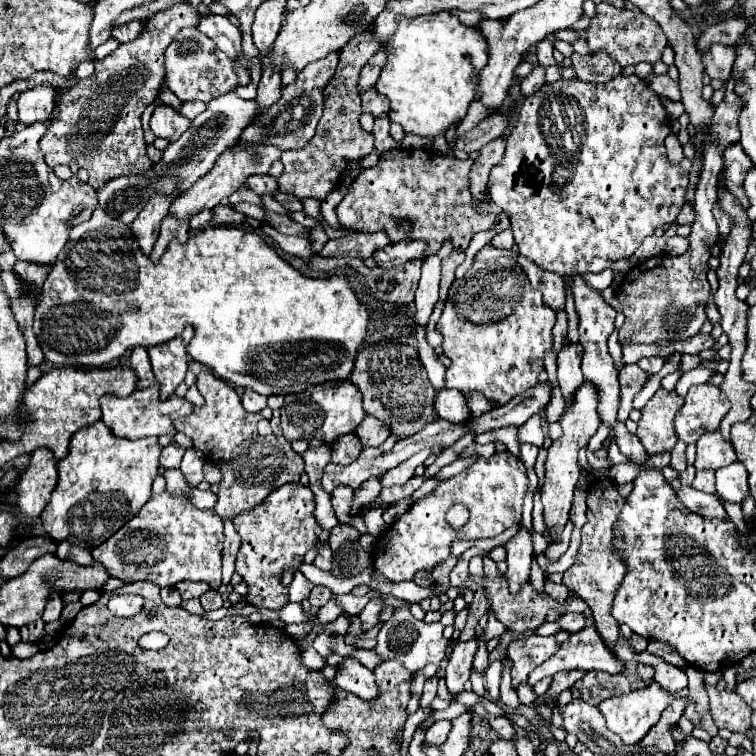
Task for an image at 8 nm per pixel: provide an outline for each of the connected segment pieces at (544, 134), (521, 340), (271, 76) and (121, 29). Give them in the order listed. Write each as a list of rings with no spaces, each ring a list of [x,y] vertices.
[[[619,74],[611,82],[605,82],[605,84],[589,84],[589,82],[581,82],[581,80],[557,80],[553,84],[545,84],[539,92],[525,98],[525,102],[519,110],[519,116],[517,116],[517,124],[515,124],[515,128],[511,128],[511,134],[507,138],[505,156],[489,174],[489,196],[499,208],[503,208],[511,214],[511,228],[515,234],[515,242],[519,244],[519,252],[523,256],[527,256],[529,260],[533,260],[537,266],[557,272],[561,276],[575,276],[575,274],[583,274],[583,272],[601,272],[601,270],[609,268],[611,262],[629,258],[637,250],[637,246],[643,242],[643,238],[651,236],[655,228],[671,224],[675,220],[675,216],[679,214],[679,208],[685,202],[689,174],[667,162],[665,138],[669,136],[669,132],[671,132],[669,116],[661,102],[661,96],[651,90],[647,80],[643,80],[635,74],[631,74],[631,76]]]
[[[501,256],[501,258],[495,258],[491,264],[485,264],[485,262],[477,262],[473,264],[473,268],[469,268],[465,272],[463,278],[455,280],[451,284],[451,290],[449,290],[449,298],[447,298],[447,304],[445,304],[445,310],[437,322],[437,332],[443,334],[443,352],[445,356],[451,360],[451,366],[447,368],[447,376],[445,376],[445,386],[447,388],[455,388],[459,390],[461,394],[473,394],[473,392],[481,392],[485,394],[487,400],[495,402],[495,404],[505,404],[509,402],[511,398],[515,398],[519,392],[525,392],[527,388],[535,388],[535,384],[539,382],[539,374],[543,372],[543,356],[545,352],[553,346],[553,336],[551,336],[551,328],[555,324],[555,312],[551,308],[547,308],[547,304],[543,304],[539,292],[535,292],[525,276],[523,270],[517,268],[515,260],[513,258],[507,258],[507,256]]]
[[[265,68],[261,74],[261,82],[257,86],[259,112],[263,112],[263,108],[269,108],[275,100],[279,100],[279,92],[281,92],[281,72],[271,72],[271,68]]]
[[[127,22],[123,26],[115,26],[113,36],[121,42],[131,42],[131,40],[137,40],[143,30],[145,30],[143,22]]]

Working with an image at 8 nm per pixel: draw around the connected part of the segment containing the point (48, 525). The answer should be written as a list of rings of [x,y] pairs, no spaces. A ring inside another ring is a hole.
[[[103,420],[75,432],[69,454],[57,464],[57,486],[41,512],[47,536],[57,542],[71,540],[71,544],[89,550],[111,538],[149,500],[151,484],[159,474],[161,450],[163,446],[155,436],[141,440],[119,438]]]

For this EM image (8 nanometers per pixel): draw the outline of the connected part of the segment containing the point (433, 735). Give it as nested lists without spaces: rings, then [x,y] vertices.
[[[437,720],[425,734],[425,740],[427,742],[433,742],[433,744],[443,744],[447,740],[447,734],[451,730],[451,720]]]

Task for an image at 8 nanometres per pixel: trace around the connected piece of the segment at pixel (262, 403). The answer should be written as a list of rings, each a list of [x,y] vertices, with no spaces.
[[[245,390],[245,394],[241,396],[241,402],[243,402],[247,412],[261,412],[267,406],[267,396],[261,396],[257,392]]]

